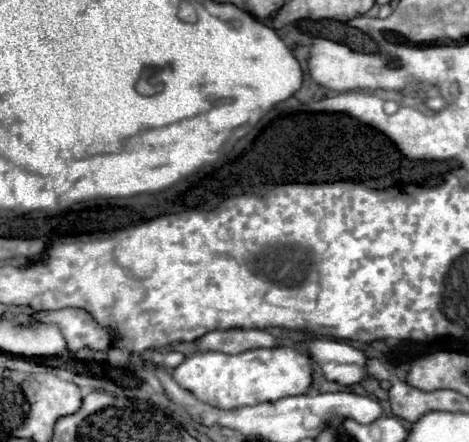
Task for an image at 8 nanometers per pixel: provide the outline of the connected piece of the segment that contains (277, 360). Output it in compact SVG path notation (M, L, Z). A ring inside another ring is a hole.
M282 346L276 350L246 350L240 354L208 350L186 356L184 362L172 370L172 376L182 388L190 390L198 400L216 408L232 410L240 406L254 406L260 402L278 400L284 396L304 394L312 384L312 366L306 354Z

